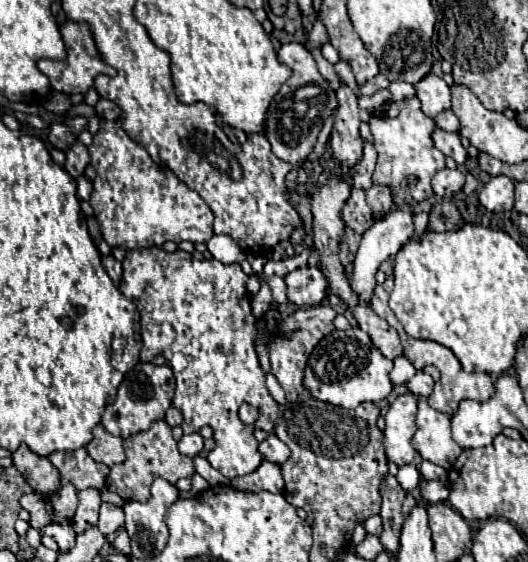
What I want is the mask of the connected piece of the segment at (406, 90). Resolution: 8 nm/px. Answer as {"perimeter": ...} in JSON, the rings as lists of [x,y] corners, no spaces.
{"perimeter":[[[391,82],[389,92],[391,92],[393,100],[395,100],[395,102],[399,102],[399,104],[401,104],[403,100],[407,100],[407,98],[413,98],[413,96],[415,96],[415,88],[413,88],[411,84],[407,84],[407,82]]]}

